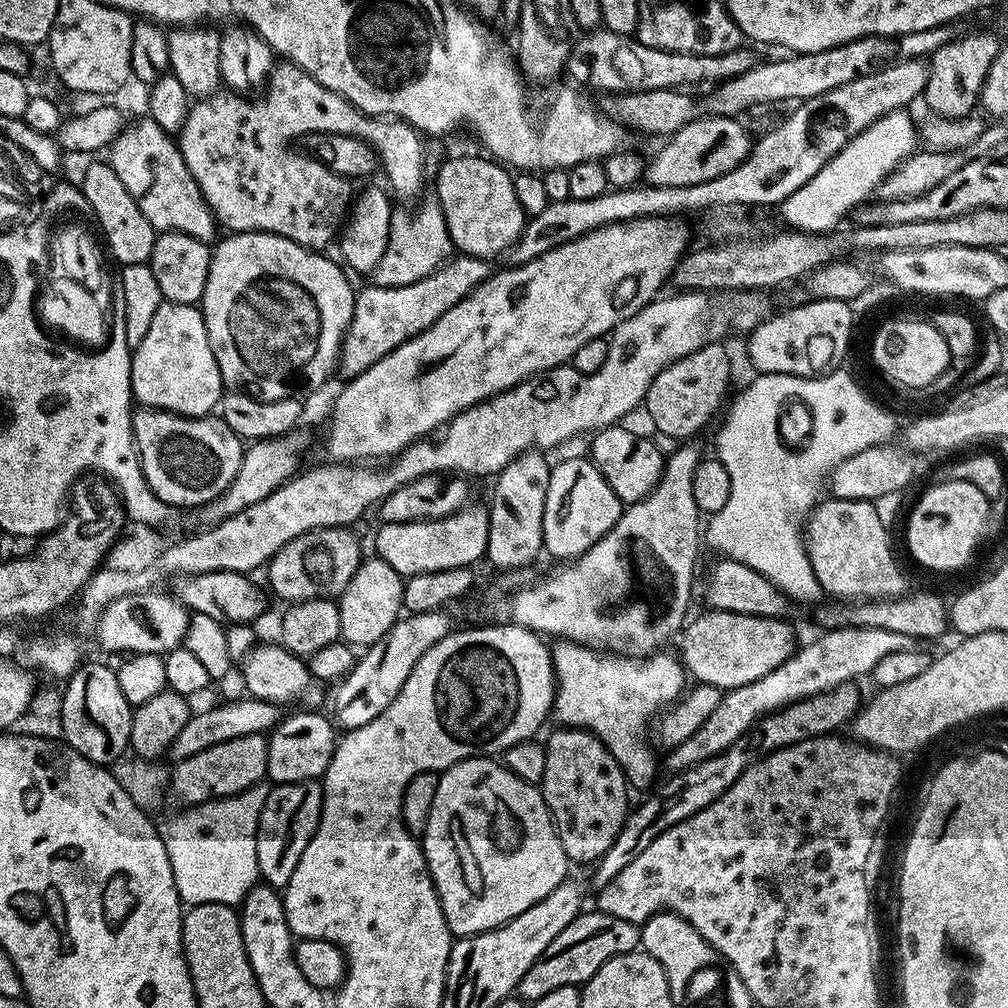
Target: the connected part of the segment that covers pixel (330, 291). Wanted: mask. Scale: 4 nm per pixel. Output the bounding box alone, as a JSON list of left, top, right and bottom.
[202,232,356,402]

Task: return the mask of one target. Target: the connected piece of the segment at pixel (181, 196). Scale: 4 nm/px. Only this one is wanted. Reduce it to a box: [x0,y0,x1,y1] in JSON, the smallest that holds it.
[110,118,218,242]

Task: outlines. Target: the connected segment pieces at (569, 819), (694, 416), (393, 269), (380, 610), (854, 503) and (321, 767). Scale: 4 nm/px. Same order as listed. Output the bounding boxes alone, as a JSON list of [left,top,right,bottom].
[[538,726,630,865],[646,343,732,438],[374,198,453,288],[338,554,405,650],[806,498,909,602],[266,710,338,785]]

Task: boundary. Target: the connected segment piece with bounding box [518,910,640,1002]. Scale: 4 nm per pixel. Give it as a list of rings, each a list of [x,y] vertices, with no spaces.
[[[599,910],[588,911],[581,911],[574,922],[570,922],[570,926],[566,926],[566,930],[562,930],[562,934],[558,934],[558,938],[554,938],[554,942],[550,942],[546,950],[542,950],[534,966],[530,966],[530,970],[522,974],[518,989],[521,1000],[537,1000],[550,994],[550,990],[558,990],[562,986],[583,986],[610,958],[640,948],[640,928],[637,925]]]

